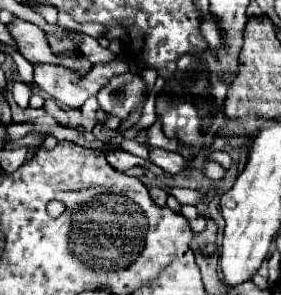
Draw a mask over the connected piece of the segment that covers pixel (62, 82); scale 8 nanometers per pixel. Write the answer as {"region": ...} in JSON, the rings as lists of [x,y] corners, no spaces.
{"region":[[[113,61],[113,63],[101,63],[101,65],[93,65],[93,69],[85,75],[79,77],[73,71],[65,69],[65,67],[57,67],[57,65],[35,65],[35,83],[49,93],[53,99],[57,99],[65,109],[81,109],[81,105],[95,93],[99,93],[99,89],[109,81],[109,77],[119,75],[119,73],[127,73],[129,65],[123,61]]]}

